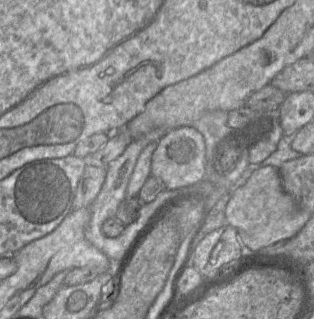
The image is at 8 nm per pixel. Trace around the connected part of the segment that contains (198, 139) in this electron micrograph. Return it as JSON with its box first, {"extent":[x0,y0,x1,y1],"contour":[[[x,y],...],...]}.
{"extent":[150,126,205,190],"contour":[[[182,126],[167,132],[157,144],[152,155],[150,175],[160,179],[166,190],[194,185],[204,179],[205,144],[203,136],[190,126]]]}

